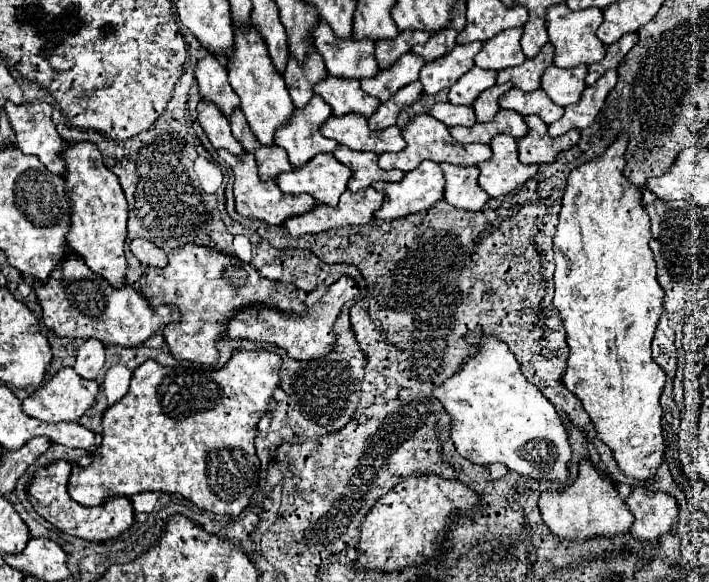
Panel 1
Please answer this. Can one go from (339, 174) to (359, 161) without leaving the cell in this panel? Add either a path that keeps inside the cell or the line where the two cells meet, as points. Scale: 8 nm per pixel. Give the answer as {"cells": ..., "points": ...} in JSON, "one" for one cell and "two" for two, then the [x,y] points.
{"cells":"two","points":[[333,153],[333,156],[352,172],[347,184],[348,189]]}

